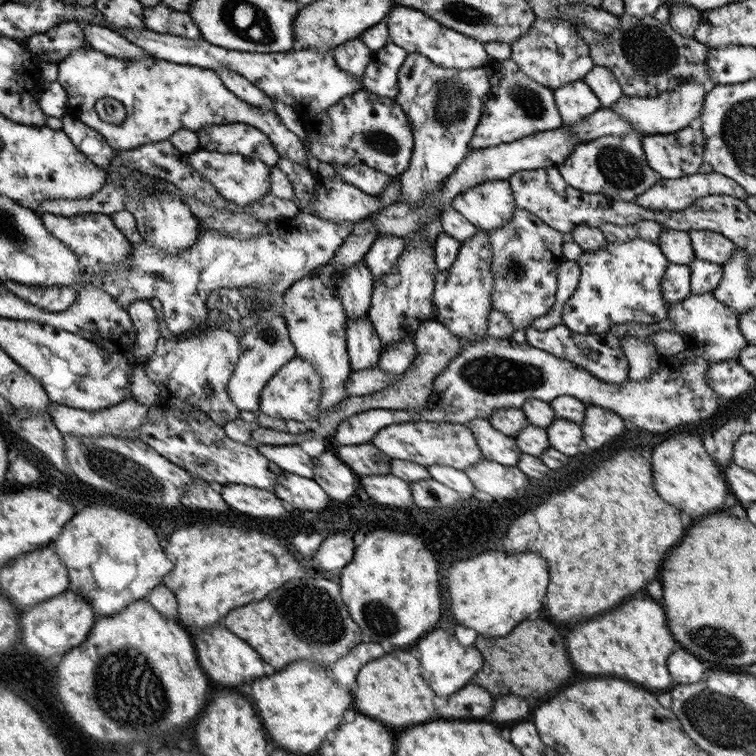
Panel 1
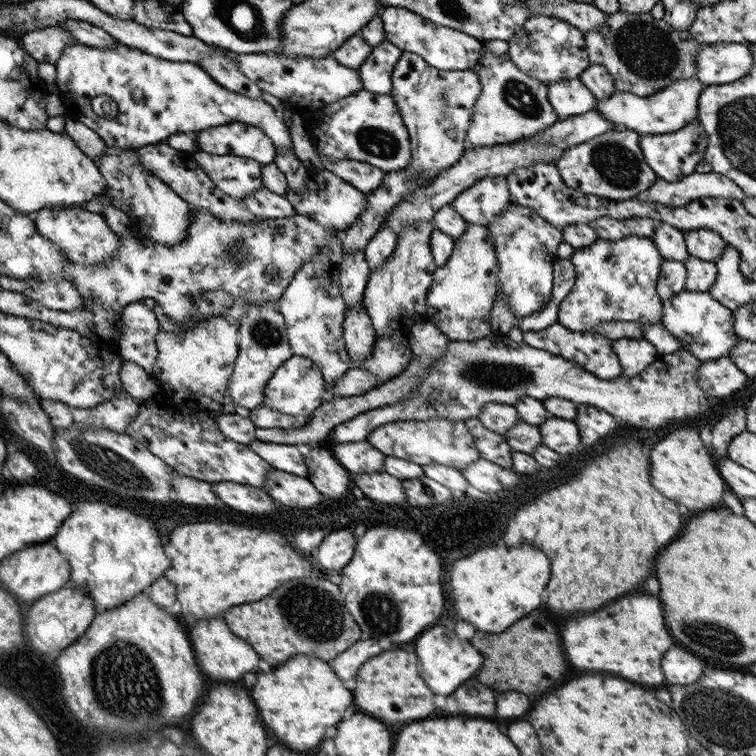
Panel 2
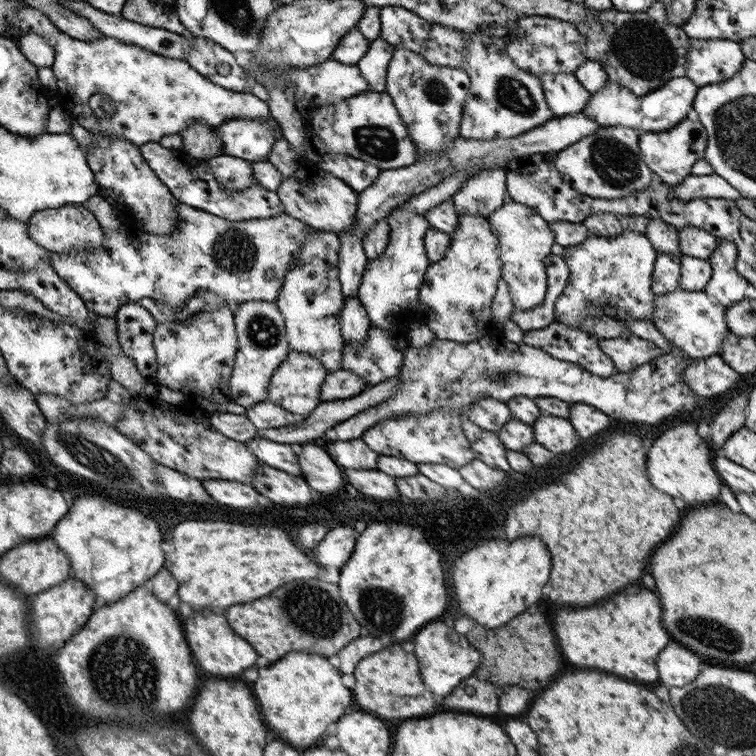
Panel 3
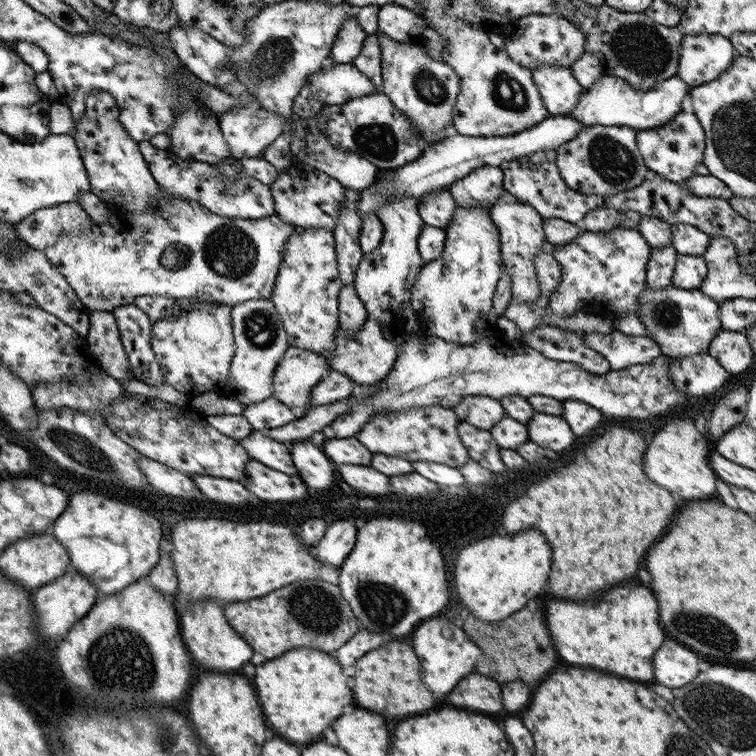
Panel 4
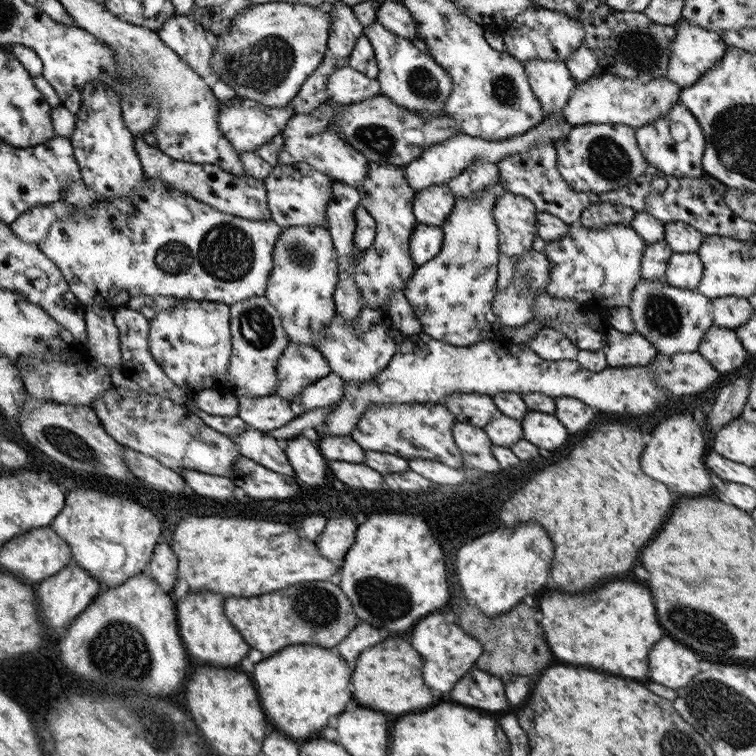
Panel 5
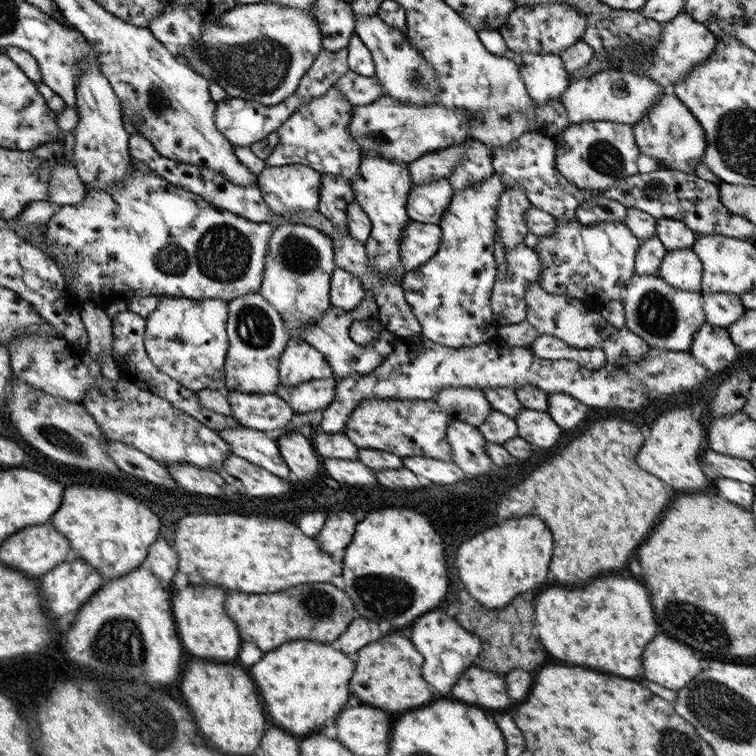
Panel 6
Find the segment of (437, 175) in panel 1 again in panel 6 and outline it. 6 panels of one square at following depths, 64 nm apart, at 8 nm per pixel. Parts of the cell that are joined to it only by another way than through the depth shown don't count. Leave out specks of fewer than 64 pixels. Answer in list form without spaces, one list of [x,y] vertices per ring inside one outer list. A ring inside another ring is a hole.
[[[354,15],[353,19],[355,19],[355,35],[363,41],[371,53],[375,69],[374,76],[383,86],[385,95],[405,104],[423,104],[423,106],[437,104],[435,96],[441,92],[441,87],[439,83],[435,83],[435,71],[421,57],[421,53],[405,41],[405,36],[395,28],[387,26],[375,15],[363,19]]]

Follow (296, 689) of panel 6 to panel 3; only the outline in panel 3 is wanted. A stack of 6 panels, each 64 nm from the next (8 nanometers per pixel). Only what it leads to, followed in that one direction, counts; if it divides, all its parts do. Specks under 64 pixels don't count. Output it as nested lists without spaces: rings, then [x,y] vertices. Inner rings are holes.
[[[306,651],[289,652],[275,664],[259,668],[257,680],[253,682],[253,696],[257,700],[265,726],[289,746],[299,746],[299,748],[309,748],[315,746],[317,742],[322,742],[327,724],[335,724],[337,718],[345,714],[345,708],[351,704],[351,692],[341,684],[339,672],[319,654]]]

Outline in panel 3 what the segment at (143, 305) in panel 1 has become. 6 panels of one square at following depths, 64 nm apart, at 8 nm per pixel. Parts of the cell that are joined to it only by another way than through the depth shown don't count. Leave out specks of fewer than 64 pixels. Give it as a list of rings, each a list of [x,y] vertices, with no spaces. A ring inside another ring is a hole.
[[[137,303],[119,306],[114,318],[121,353],[133,362],[142,378],[154,382],[157,371],[156,355],[152,344],[155,319],[147,309]]]

